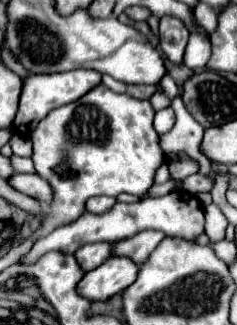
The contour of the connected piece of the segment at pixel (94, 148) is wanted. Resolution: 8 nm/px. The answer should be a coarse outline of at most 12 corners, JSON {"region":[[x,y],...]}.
{"region":[[96,86],[32,132],[38,238],[166,162],[148,100]]}

